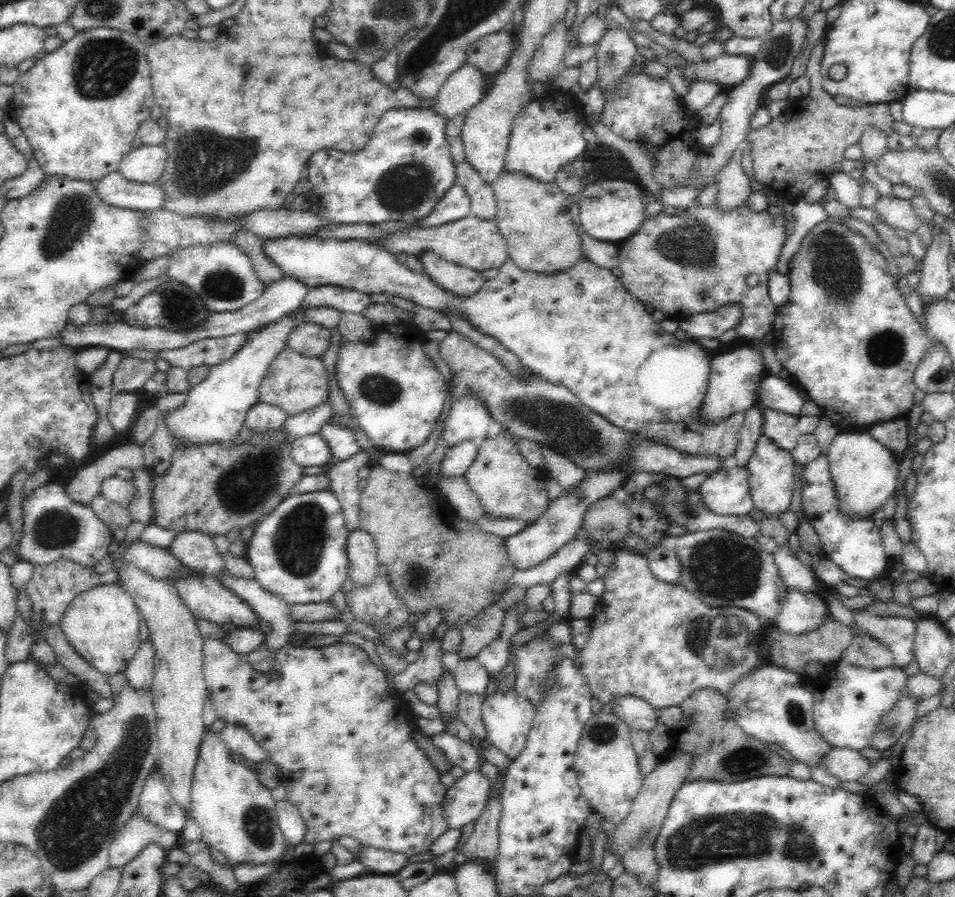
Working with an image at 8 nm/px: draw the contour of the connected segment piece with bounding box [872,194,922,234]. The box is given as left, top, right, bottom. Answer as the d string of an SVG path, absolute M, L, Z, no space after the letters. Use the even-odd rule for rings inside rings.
M892 194L881 196L872 208L879 220L893 229L901 228L912 234L922 224L910 200L896 198Z

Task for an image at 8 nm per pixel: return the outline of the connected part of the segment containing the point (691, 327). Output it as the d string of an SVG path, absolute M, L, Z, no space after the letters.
M726 304L712 312L687 316L679 321L680 330L698 338L719 338L739 323L741 308L739 304Z

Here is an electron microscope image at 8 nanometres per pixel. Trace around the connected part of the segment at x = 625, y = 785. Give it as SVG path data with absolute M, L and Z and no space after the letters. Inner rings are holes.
M613 712L594 713L584 725L573 760L582 796L594 812L600 812L616 826L630 814L644 778L639 773L637 752L630 734L631 728Z

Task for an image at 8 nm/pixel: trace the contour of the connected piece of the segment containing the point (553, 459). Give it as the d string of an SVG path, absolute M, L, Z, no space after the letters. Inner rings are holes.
M552 445L541 446L546 468L550 471L550 477L560 483L562 492L567 493L584 480L586 473L578 464L558 449L558 447L552 447Z

